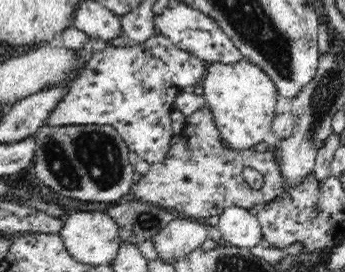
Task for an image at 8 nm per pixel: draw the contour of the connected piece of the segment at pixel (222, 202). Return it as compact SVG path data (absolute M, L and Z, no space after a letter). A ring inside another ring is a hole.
M209 105L203 106L195 111L193 115L186 117L185 125L180 134L174 140L165 159L158 163L151 164L147 174L138 177L133 185L132 194L142 202L155 204L161 208L171 208L179 213L187 215L187 219L207 222L210 217L221 215L223 209L237 206L245 209L261 208L262 205L269 204L278 196L284 194L284 185L280 173L280 163L277 159L275 146L261 152L249 149L233 149L223 140L219 129L217 129L212 109ZM246 168L255 169L264 178L265 184L261 189L251 189L243 177Z

